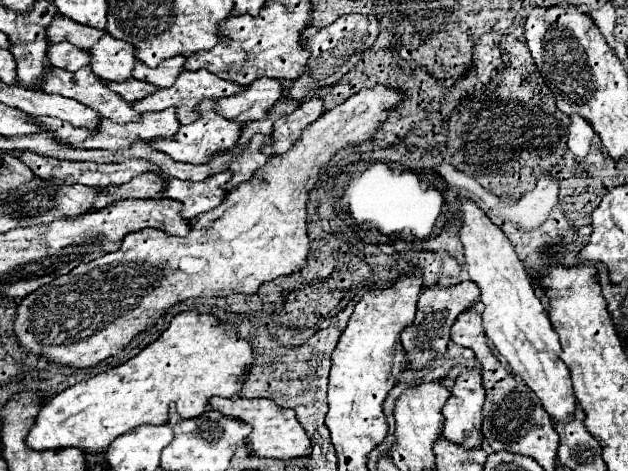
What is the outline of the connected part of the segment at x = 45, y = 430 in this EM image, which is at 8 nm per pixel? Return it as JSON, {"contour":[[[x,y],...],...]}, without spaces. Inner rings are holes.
{"contour":[[[180,312],[172,318],[170,326],[162,332],[158,340],[148,344],[138,356],[128,362],[106,370],[88,382],[74,384],[64,392],[56,394],[52,400],[42,404],[34,426],[26,436],[26,444],[32,450],[56,450],[56,448],[80,448],[82,452],[98,454],[106,452],[106,448],[122,434],[144,426],[144,424],[166,424],[170,404],[178,404],[178,414],[182,418],[200,416],[212,396],[230,398],[240,392],[242,374],[252,364],[252,348],[246,340],[236,336],[228,322],[220,322],[210,314],[198,312]]]}

